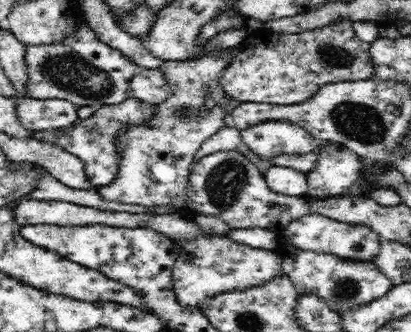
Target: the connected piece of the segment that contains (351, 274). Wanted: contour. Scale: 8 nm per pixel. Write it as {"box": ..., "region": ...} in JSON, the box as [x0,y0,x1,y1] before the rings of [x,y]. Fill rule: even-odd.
{"box":[275,244,392,313],"region":[[[293,244],[278,246],[275,250],[280,257],[282,273],[286,274],[302,294],[314,294],[324,299],[336,313],[356,308],[386,295],[392,289],[391,279],[376,266],[375,261],[352,259],[330,252],[303,250]]]}

